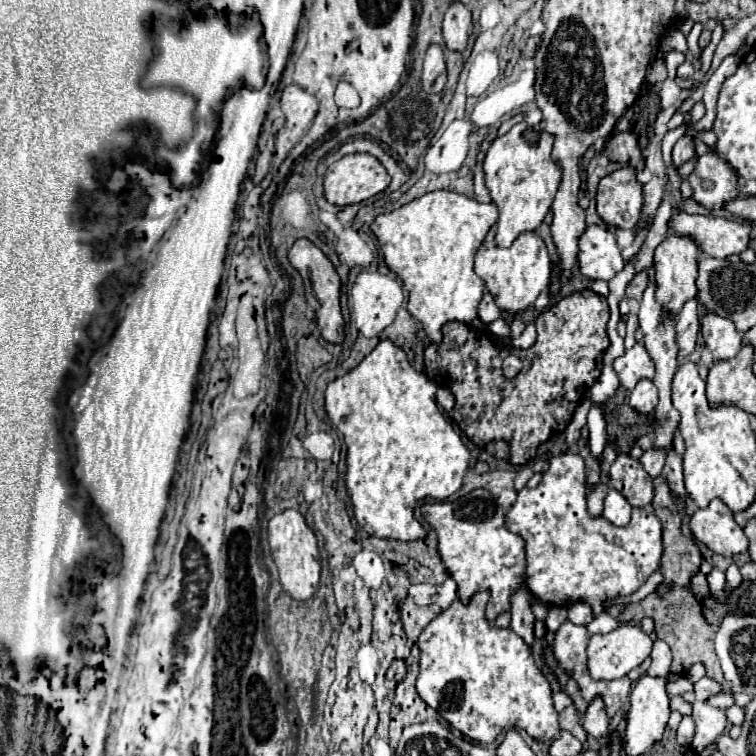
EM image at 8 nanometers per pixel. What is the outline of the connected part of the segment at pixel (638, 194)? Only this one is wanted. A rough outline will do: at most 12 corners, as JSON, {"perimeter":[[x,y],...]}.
{"perimeter":[[631,166],[599,182],[597,212],[607,226],[635,230],[643,184]]}

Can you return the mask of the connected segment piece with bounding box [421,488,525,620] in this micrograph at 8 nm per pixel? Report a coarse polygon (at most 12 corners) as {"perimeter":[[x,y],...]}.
{"perimeter":[[489,490],[425,502],[461,602],[487,618],[525,580],[525,542]]}

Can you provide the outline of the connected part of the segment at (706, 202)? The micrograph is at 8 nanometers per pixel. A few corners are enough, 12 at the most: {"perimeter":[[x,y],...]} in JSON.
{"perimeter":[[711,152],[689,184],[707,210],[737,198],[735,172]]}

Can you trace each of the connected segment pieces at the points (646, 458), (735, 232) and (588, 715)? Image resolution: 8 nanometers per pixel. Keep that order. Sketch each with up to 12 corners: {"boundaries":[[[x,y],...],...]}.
{"boundaries":[[[647,450],[641,464],[651,478],[657,478],[665,464],[663,450]],[[673,214],[669,228],[711,258],[749,248],[751,224]],[[599,698],[587,706],[583,728],[599,742],[609,736],[609,718]]]}

